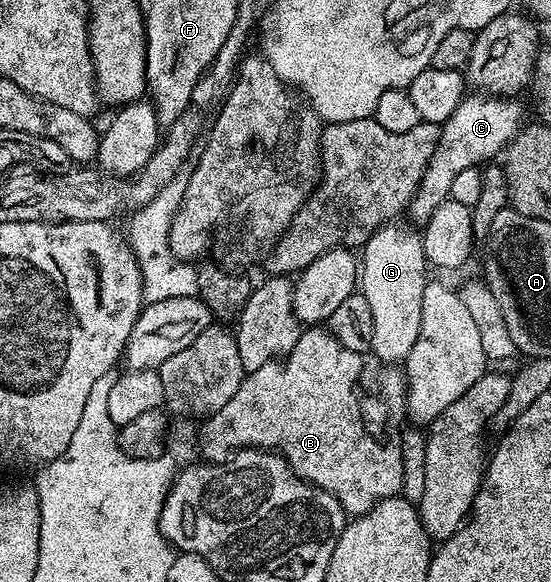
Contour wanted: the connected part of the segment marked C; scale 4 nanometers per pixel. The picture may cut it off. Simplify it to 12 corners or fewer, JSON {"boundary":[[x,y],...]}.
{"boundary":[[470,92],[441,123],[408,214],[425,224],[464,168],[524,125],[510,96]]}

